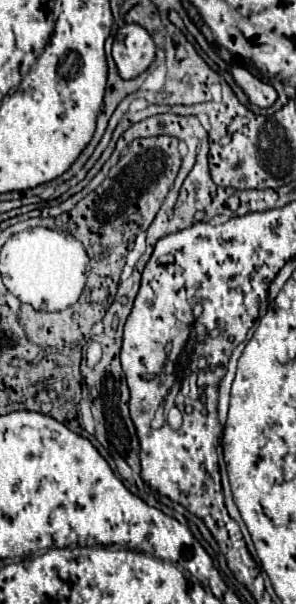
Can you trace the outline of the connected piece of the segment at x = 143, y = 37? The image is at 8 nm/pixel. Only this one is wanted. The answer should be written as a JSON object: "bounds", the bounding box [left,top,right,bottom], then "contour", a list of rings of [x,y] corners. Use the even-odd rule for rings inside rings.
{"bounds":[112,24,156,78],"contour":[[[126,24],[118,30],[112,46],[112,56],[122,78],[142,74],[156,56],[156,46],[150,34],[138,24]]]}

